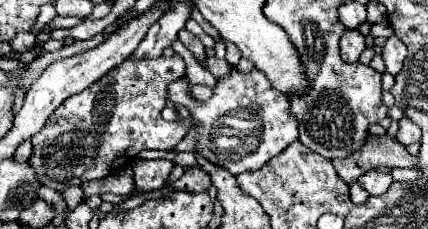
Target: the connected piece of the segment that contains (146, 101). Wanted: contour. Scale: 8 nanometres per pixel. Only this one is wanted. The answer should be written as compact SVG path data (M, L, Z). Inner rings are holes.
M179 55L171 59L157 57L157 59L143 59L117 65L109 75L93 83L89 89L69 97L45 123L45 127L33 137L33 153L29 157L29 165L35 171L35 179L39 185L51 187L55 191L65 191L67 187L79 187L87 181L103 179L115 173L121 165L127 165L129 159L145 149L173 149L185 135L183 123L171 123L161 117L161 109L167 105L167 87L169 83L181 79L185 75L185 63Z

